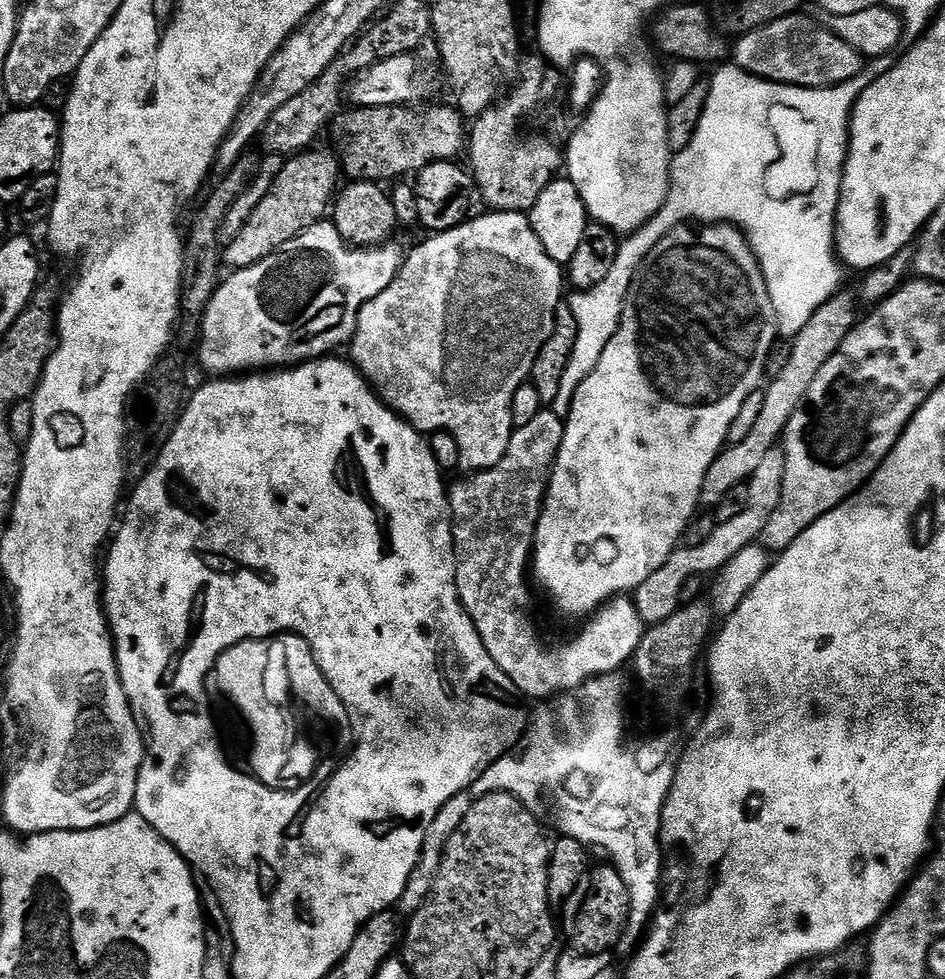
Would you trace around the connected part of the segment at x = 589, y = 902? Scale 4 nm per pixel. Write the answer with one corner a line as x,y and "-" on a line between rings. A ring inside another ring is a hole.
593,867
584,881
580,883
580,901
574,918
566,922
568,940
571,951
581,952
587,956
611,953
616,943
623,936
627,928
628,914
630,912
630,894
626,885
615,873
613,867

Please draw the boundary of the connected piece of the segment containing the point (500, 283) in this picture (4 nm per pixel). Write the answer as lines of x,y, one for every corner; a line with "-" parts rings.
485,211
485,216
473,215
471,218
445,232
437,232
429,235
429,240
424,240
413,252
409,251
404,257
404,264
400,272
370,302
362,306
356,323
356,333
351,338
352,348
351,363
355,364
363,374
364,379
372,386
372,391
396,413
402,420
407,420
417,432
431,434
433,432
448,432
458,442
460,451
459,471
464,474
485,472
487,468
498,466
510,446
510,438
513,434
512,427
512,403
514,394
523,384
529,383
532,375
532,367
550,334
554,330
554,314
562,302
560,296
566,289
566,272
538,242
538,234
534,234
531,219
523,212
497,212

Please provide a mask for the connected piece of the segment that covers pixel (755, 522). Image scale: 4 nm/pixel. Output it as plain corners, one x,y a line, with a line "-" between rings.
777,447
770,450
770,454
766,454
758,470
754,470
754,474
749,478
746,485
746,491
749,492
748,500
746,496
740,512
734,514
734,518
720,520
714,534
710,534
706,542
701,542
698,546
677,547
676,551
670,554
670,558
666,558
666,562
662,562
662,566
658,566
658,570
654,570
654,574
650,574
650,578
646,578
646,582
642,582
642,586
636,588
634,593
636,613
645,625
666,622
670,614
681,608
682,586
686,586
686,581
690,578
711,577
725,568
730,558
734,558
734,554
742,554
746,546
757,543
763,537
766,522
770,522
774,510
778,510
778,498
782,498
782,482
785,478
786,458
783,451

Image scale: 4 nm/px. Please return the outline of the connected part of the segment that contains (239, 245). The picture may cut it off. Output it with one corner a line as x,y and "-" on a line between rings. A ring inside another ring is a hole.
313,147
285,159
284,169
278,178
274,178
270,194
266,194
266,198
262,198
262,203
254,209
254,214
250,214
250,222
242,226
238,238
223,245
222,260
227,267
229,264
229,269
249,268
262,262
286,246
286,242
298,238
307,228
321,223
329,215
330,205
342,180
342,169
339,155
320,147

